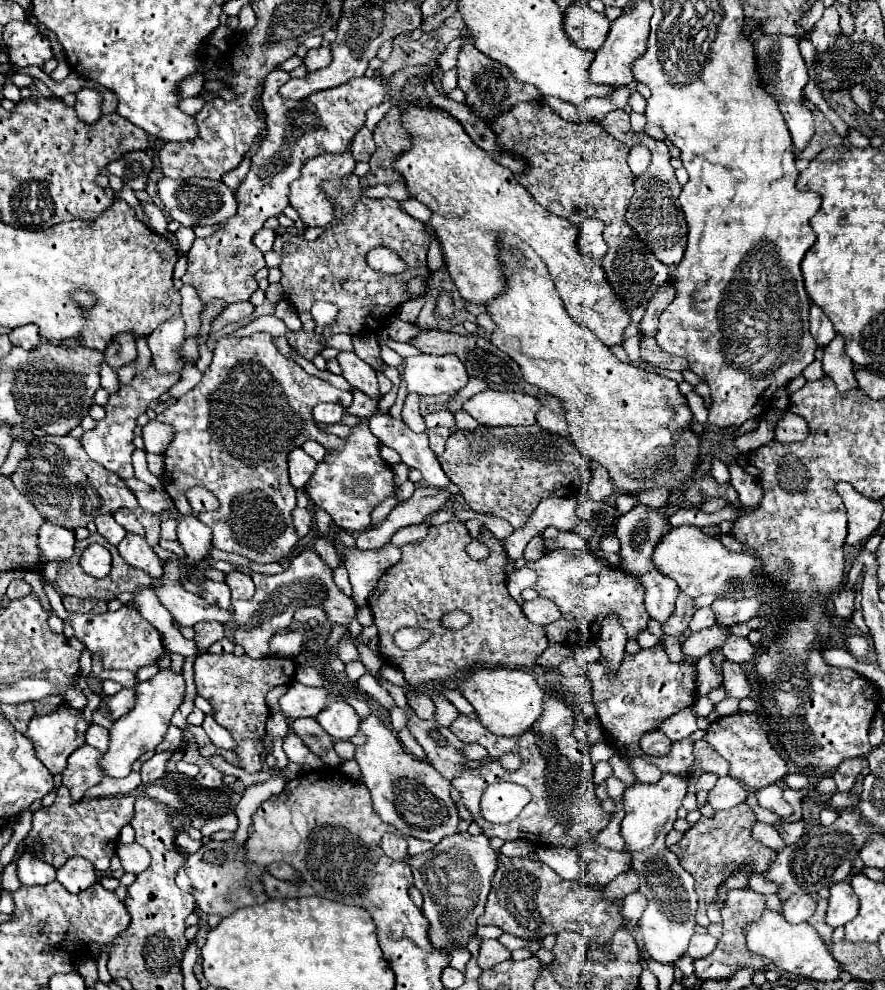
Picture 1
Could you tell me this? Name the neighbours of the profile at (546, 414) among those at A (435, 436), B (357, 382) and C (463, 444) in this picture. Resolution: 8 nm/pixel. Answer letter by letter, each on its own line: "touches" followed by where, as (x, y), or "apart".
A: apart
B: apart
C: touches (555, 433)

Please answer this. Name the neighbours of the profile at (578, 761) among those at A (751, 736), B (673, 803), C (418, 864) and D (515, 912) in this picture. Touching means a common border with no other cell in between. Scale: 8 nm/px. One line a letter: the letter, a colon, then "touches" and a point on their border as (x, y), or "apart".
A: apart
B: touches (630, 858)
C: touches (486, 835)
D: touches (606, 886)

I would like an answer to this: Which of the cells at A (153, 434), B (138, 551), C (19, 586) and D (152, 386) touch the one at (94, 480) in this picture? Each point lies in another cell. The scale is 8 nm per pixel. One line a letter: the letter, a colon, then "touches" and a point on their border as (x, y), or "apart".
A: apart
B: touches (147, 541)
C: apart
D: touches (98, 462)

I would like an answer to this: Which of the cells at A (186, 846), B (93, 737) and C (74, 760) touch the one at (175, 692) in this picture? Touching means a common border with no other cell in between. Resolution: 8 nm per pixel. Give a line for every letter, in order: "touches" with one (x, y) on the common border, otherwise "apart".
A: apart
B: touches (109, 742)
C: touches (102, 766)

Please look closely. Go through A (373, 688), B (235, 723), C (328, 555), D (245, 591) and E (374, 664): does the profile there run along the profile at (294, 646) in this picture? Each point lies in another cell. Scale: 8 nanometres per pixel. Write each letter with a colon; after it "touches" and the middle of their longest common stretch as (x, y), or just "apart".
A: apart
B: touches (282, 656)
C: apart
D: apart
E: apart

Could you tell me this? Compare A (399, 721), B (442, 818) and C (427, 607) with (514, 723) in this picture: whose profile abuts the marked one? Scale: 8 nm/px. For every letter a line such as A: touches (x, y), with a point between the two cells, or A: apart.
A: apart
B: apart
C: touches (499, 666)

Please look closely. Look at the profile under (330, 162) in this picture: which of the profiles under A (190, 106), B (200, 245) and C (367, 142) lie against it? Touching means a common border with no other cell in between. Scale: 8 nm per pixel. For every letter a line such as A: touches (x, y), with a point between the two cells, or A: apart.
A: apart
B: touches (304, 162)
C: touches (352, 155)

